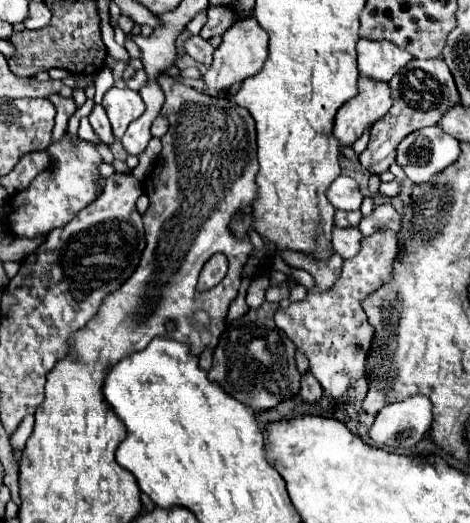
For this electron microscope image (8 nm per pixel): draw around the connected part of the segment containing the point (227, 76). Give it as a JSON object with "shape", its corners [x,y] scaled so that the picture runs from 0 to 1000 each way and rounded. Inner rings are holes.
{"shape":[[[528,33],[523,40],[506,40],[498,44],[477,67],[472,67],[472,82],[468,90],[455,98],[455,117],[443,128],[443,136],[430,143],[434,155],[434,178],[438,182],[468,182],[472,174],[481,174],[485,166],[494,166],[498,159],[515,159],[519,151],[536,147],[540,140],[549,140],[562,124],[570,109],[570,67],[566,59],[549,48],[549,40],[540,33]]]}

